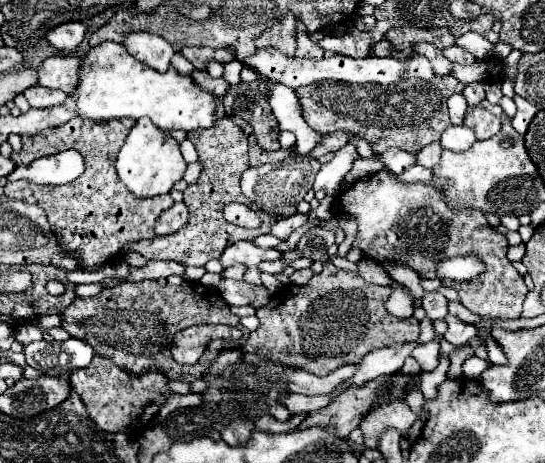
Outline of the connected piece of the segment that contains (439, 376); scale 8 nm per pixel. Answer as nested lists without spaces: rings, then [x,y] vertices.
[[[440,355],[437,368],[431,372],[423,372],[420,390],[426,399],[431,400],[436,397],[437,388],[447,378],[449,367],[450,359]]]

